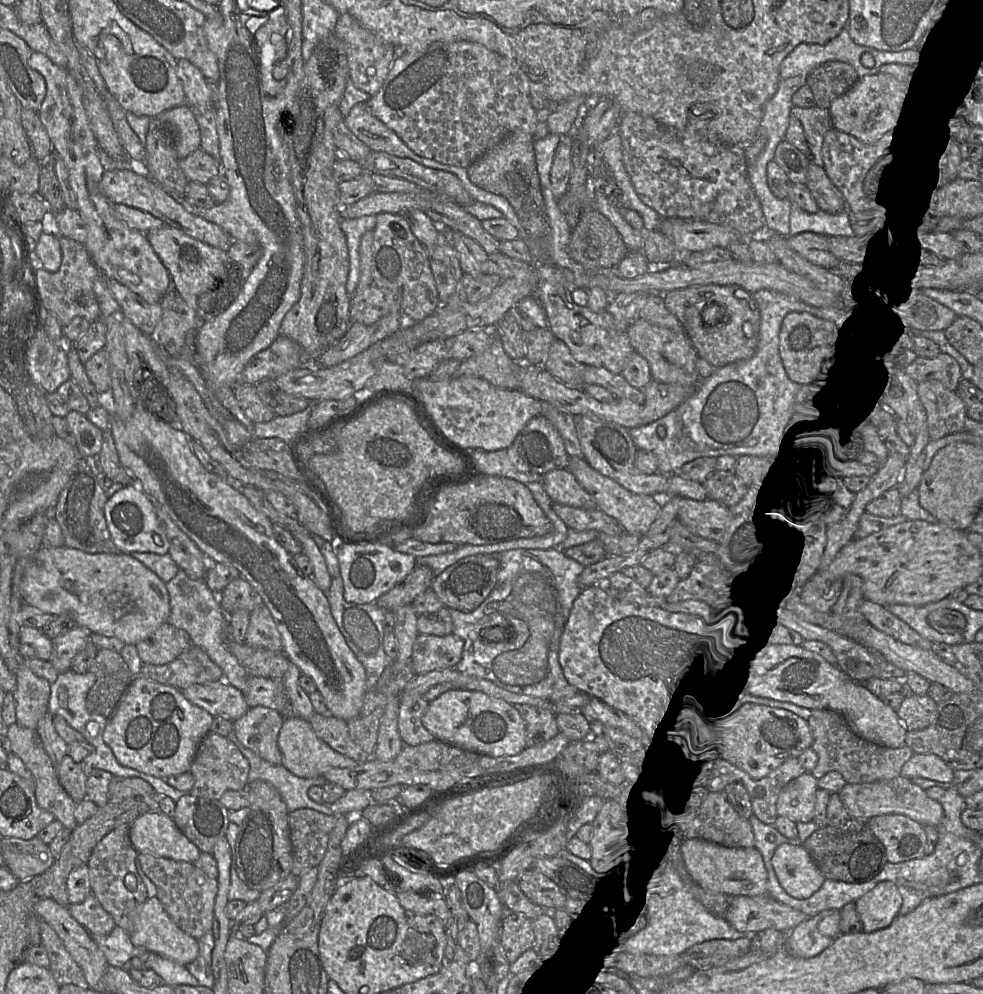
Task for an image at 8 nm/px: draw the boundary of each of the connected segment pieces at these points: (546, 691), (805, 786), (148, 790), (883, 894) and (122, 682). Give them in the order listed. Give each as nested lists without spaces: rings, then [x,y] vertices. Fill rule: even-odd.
[[[555,548],[503,551],[499,553],[498,560],[496,585],[479,607],[472,612],[450,609],[452,633],[464,641],[462,658],[455,668],[462,673],[489,680],[505,690],[550,700],[555,691],[569,685],[559,662],[559,647],[573,603],[583,589],[579,576],[585,567]],[[493,613],[510,621],[510,628],[495,633],[503,626],[502,621],[491,620]]]
[[[805,772],[791,780],[778,794],[775,804],[777,816],[786,817],[794,823],[810,822],[814,816],[815,794],[817,789],[817,779],[810,772]]]
[[[113,776],[108,790],[109,802],[122,802],[129,798],[143,798],[151,810],[158,810],[159,796],[154,788],[138,777]]]
[[[884,881],[861,896],[855,903],[862,931],[871,933],[887,928],[899,915],[902,896],[894,883]]]
[[[99,648],[88,672],[96,675],[96,682],[87,695],[87,710],[110,718],[134,677],[121,654],[106,648]]]

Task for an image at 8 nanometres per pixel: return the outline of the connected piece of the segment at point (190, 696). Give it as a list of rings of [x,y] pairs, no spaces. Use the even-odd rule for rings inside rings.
[[[224,680],[192,685],[182,690],[182,693],[191,703],[214,717],[236,721],[249,709],[244,694]]]

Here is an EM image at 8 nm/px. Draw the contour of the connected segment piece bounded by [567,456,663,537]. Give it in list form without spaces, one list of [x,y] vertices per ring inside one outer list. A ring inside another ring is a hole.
[[[570,457],[567,470],[573,474],[581,487],[595,499],[597,508],[619,522],[624,532],[644,536],[662,510],[663,501],[658,496],[638,495],[625,489],[613,479],[592,468],[584,457]]]

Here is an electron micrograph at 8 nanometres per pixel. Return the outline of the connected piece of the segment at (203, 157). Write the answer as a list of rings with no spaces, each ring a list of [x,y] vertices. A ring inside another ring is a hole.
[[[202,148],[180,160],[179,165],[189,182],[206,185],[211,179],[222,174],[220,160],[207,154]]]

